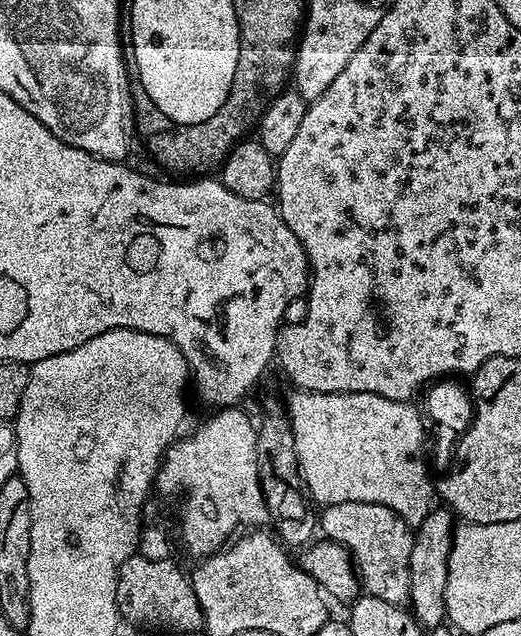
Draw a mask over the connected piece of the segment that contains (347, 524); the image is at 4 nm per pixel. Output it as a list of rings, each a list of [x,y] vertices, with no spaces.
[[[374,502],[330,504],[319,513],[318,528],[327,539],[341,544],[352,556],[356,574],[367,595],[401,606],[409,603],[410,550],[414,532],[394,510]]]

